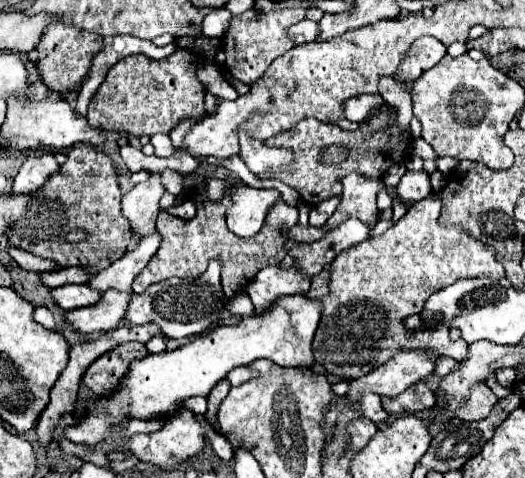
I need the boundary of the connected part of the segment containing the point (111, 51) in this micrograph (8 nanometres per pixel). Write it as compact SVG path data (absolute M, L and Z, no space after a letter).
M131 35L105 37L103 39L103 49L93 57L93 67L91 67L89 79L87 79L85 87L81 87L81 91L79 91L79 99L77 99L75 111L79 115L87 115L87 105L89 105L91 97L95 95L97 87L101 85L101 81L105 79L107 69L111 69L123 57L141 53L154 60L159 60L171 55L177 48L174 43L158 47L151 41L142 40Z

